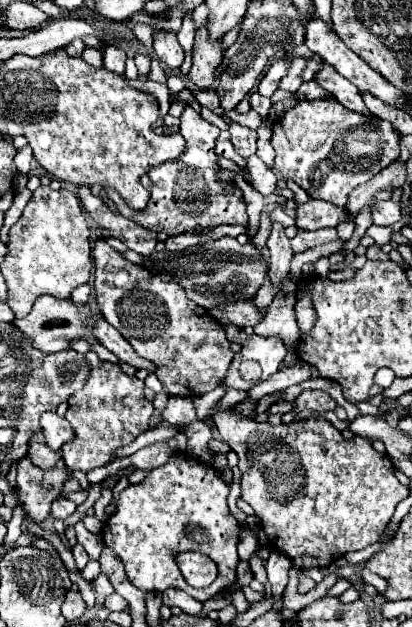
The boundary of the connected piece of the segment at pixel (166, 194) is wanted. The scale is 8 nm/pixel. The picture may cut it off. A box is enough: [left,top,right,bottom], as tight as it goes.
[133,107,247,237]

